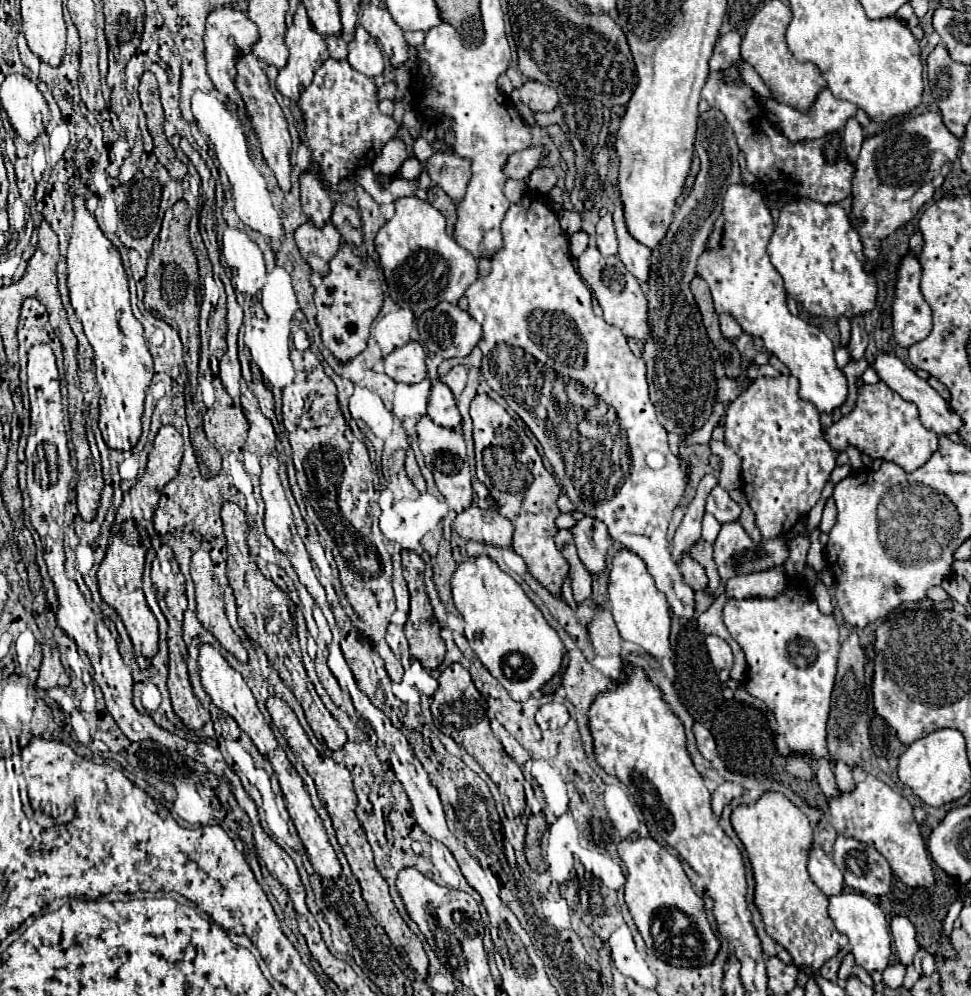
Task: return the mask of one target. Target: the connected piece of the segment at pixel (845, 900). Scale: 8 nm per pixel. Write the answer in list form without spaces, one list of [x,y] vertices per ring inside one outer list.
[[[843,892],[839,896],[829,898],[829,916],[833,918],[839,932],[849,936],[851,952],[855,954],[855,960],[861,968],[871,972],[883,972],[889,966],[891,958],[891,934],[887,926],[887,918],[881,912],[879,906],[875,906],[867,896],[859,892]]]

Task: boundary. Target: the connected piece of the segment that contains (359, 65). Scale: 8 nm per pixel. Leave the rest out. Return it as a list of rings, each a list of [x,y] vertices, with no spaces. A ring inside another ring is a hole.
[[[359,24],[357,32],[355,32],[355,40],[349,44],[349,56],[347,56],[349,64],[359,70],[361,74],[375,78],[383,72],[383,54],[381,48],[377,46],[375,38]]]

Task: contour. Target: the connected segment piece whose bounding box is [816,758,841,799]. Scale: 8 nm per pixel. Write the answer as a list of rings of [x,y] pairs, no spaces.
[[[827,759],[819,760],[818,770],[816,772],[816,780],[827,799],[837,798],[841,791],[839,790],[835,777]]]

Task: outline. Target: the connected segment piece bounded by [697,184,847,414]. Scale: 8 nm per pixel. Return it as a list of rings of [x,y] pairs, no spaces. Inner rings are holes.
[[[741,184],[729,186],[723,200],[723,212],[715,222],[707,250],[699,258],[697,274],[709,284],[715,310],[719,314],[733,314],[747,334],[763,338],[769,354],[777,356],[791,374],[799,378],[801,400],[811,402],[819,412],[831,414],[847,400],[847,378],[835,364],[833,342],[827,334],[789,312],[783,278],[767,254],[771,234],[773,218],[765,206],[763,194]]]

